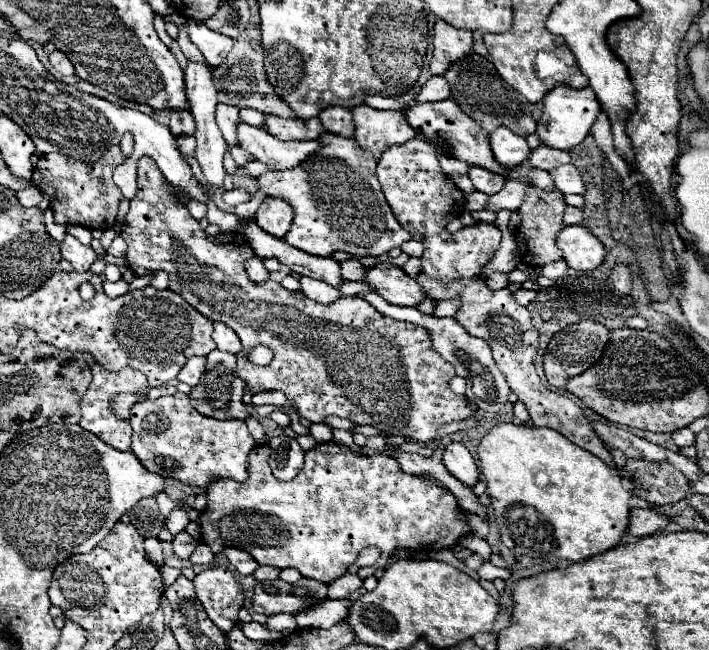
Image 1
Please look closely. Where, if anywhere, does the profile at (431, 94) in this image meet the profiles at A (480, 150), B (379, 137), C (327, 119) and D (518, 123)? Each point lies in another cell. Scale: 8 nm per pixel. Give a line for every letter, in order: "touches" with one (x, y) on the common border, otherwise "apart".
A: touches (432, 101)
B: apart
C: apart
D: touches (448, 85)

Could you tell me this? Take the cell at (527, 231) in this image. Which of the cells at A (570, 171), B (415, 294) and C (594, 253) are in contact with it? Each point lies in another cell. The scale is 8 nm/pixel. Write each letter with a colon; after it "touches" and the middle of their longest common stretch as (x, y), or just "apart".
A: touches (561, 191)
B: apart
C: touches (556, 242)

